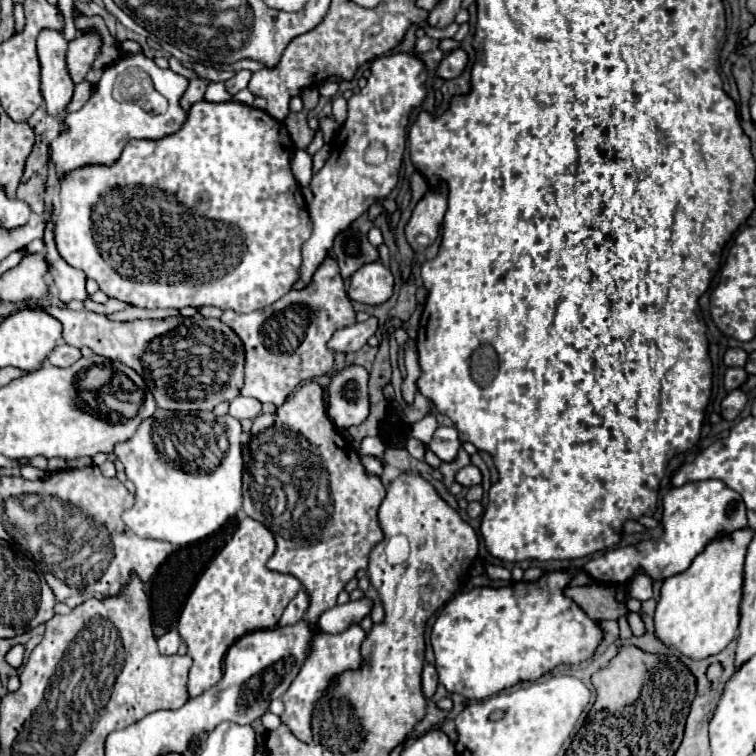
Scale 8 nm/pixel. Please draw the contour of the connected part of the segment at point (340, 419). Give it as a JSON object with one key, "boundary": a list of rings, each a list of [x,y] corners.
{"boundary":[[[348,365],[332,375],[328,385],[328,415],[338,429],[360,425],[370,415],[370,373],[362,365]]]}

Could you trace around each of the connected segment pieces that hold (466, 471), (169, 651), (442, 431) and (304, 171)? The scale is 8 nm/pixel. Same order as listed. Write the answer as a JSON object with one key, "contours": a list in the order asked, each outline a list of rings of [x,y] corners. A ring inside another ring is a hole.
{"contours":[[[[468,465],[468,467],[462,467],[456,475],[456,481],[462,485],[462,487],[472,487],[472,485],[478,485],[482,481],[482,473],[478,467],[474,465]]],[[[172,629],[158,639],[158,651],[162,655],[174,655],[178,651],[178,643],[180,643],[180,635],[176,629]]],[[[438,427],[432,435],[430,449],[440,461],[446,461],[446,463],[454,461],[458,455],[458,449],[460,449],[458,431],[454,427]]],[[[298,149],[292,159],[292,171],[294,171],[294,177],[300,183],[300,187],[308,187],[310,179],[312,179],[312,157],[306,151]]]]}

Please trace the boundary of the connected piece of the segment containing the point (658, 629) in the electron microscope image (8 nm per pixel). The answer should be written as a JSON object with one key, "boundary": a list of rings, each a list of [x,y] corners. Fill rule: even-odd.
{"boundary":[[[740,529],[728,537],[712,541],[704,553],[692,561],[688,571],[662,583],[654,611],[654,633],[664,645],[694,661],[702,661],[720,653],[732,639],[736,639],[744,581],[742,569],[752,535],[752,529]]]}

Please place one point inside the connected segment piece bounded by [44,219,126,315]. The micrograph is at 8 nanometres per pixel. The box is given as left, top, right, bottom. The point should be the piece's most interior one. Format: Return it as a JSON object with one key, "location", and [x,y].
{"location":[71,283]}

